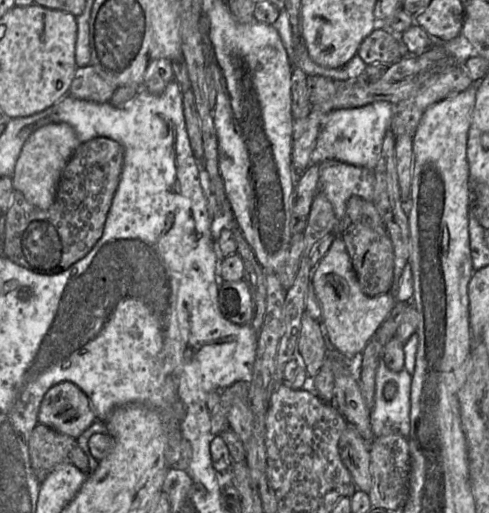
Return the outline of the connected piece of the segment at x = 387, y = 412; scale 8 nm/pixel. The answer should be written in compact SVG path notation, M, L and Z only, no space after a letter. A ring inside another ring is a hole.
M417 331L410 336L404 343L404 368L398 372L390 370L382 357L379 360L375 374L375 393L374 407L370 412L370 423L374 434L374 438L389 435L400 434L403 437L408 437L410 432L410 391L412 374L415 371L416 353L418 348ZM387 383L393 383L396 387L396 393L391 400L385 399L384 388Z

